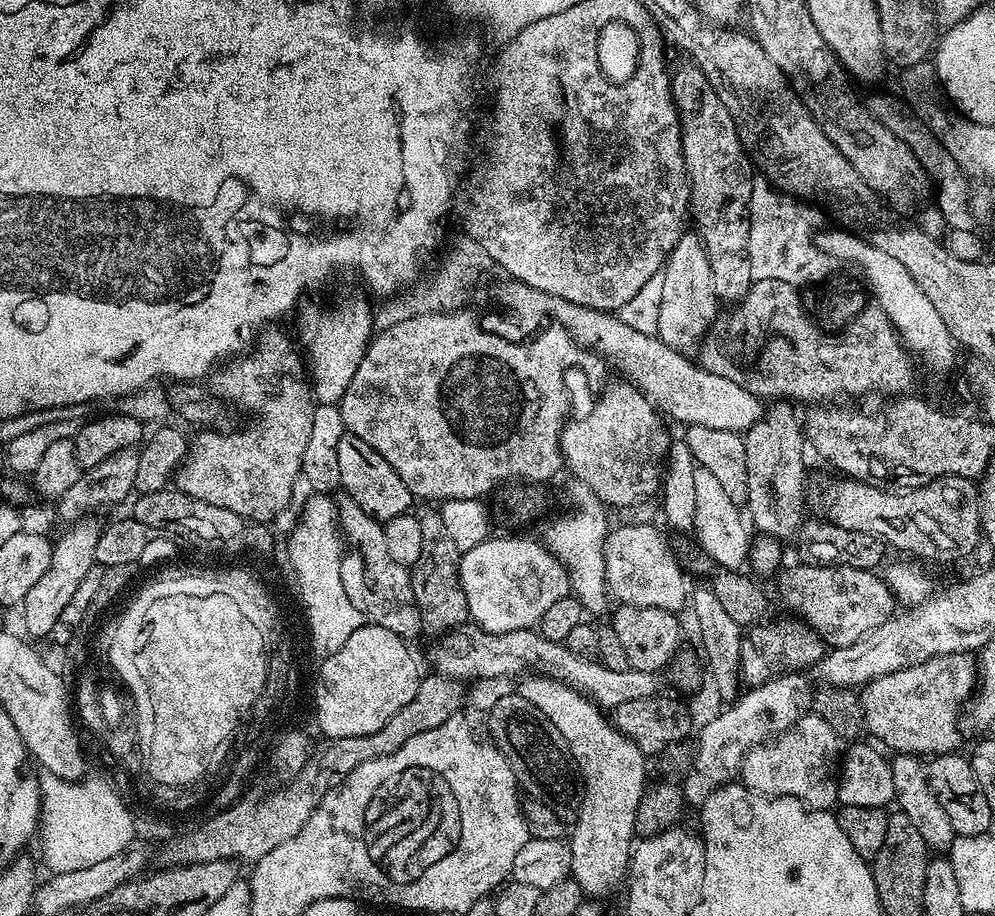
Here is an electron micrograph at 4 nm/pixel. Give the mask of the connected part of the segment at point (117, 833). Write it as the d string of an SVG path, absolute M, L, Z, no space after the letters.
M44 774L40 776L40 827L38 829L38 841L40 840L40 856L39 859L42 861L44 859L44 864L49 869L47 870L49 873L55 874L57 872L69 872L70 870L86 870L86 866L94 866L98 862L103 862L105 858L111 858L114 854L118 854L122 850L126 850L132 844L132 841L137 839L138 832L136 832L136 824L132 821L132 814L134 814L133 809L128 805L124 804L122 795L119 791L115 792L116 788L113 787L111 784L107 784L106 782L91 782L91 783L84 783L84 784L62 784L61 778L58 776L51 776L49 774Z

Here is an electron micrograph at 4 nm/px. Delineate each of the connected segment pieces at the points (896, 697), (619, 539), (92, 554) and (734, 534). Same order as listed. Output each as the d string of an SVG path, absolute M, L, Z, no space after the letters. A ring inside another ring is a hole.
M970 652L935 656L921 664L879 676L871 684L863 685L859 693L867 735L881 740L886 747L893 748L891 751L896 754L931 758L943 756L946 752L956 752L960 744L960 730L962 731L962 709L969 703L977 684L978 660Z
M655 523L620 524L609 531L604 539L608 590L620 604L658 606L679 613L690 596L689 585L684 585L686 572L656 527Z
M85 518L75 521L70 527L67 527L70 529L61 536L60 541L57 539L53 543L50 566L46 570L46 574L42 574L42 578L38 578L38 583L31 588L30 594L26 594L22 605L25 628L23 631L29 637L51 637L52 627L58 622L66 602L70 602L70 597L77 592L82 578L86 578L88 571L97 567L96 547L102 524L101 521L96 520L99 519Z
M699 466L694 470L691 473L695 494L695 518L692 528L698 534L699 547L711 557L717 567L741 569L745 565L751 549L749 529L741 509L710 470ZM743 562L744 565L742 565Z

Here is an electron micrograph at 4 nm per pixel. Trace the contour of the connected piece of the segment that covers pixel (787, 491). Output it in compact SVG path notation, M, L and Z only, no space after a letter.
M788 402L769 403L762 419L743 433L744 445L746 446L746 474L748 475L747 519L753 529L757 528L755 530L757 533L770 536L781 542L787 542L791 536L793 539L799 533L800 526L806 519L806 513L804 513L804 448L806 452L806 437L801 417L799 415L796 417L796 412L792 408L795 407Z

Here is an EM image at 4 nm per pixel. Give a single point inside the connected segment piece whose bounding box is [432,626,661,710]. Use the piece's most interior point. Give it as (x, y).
(468, 651)

